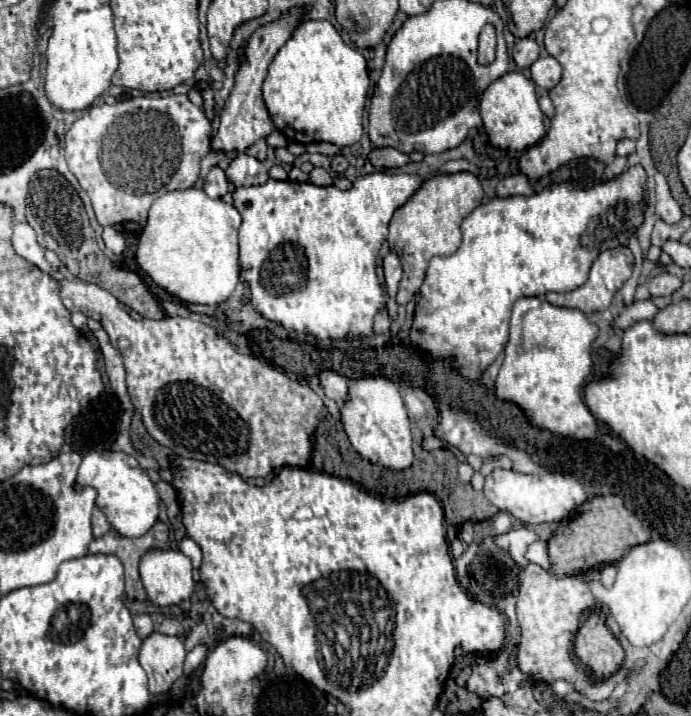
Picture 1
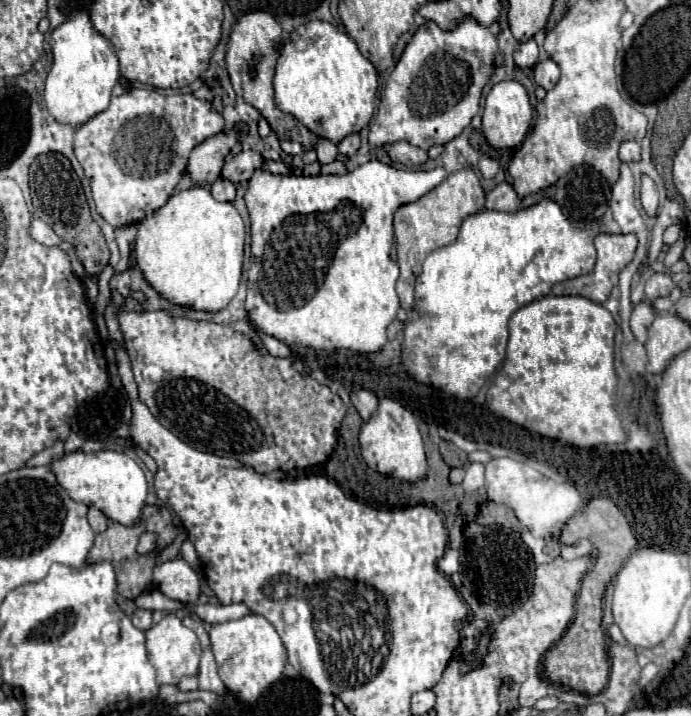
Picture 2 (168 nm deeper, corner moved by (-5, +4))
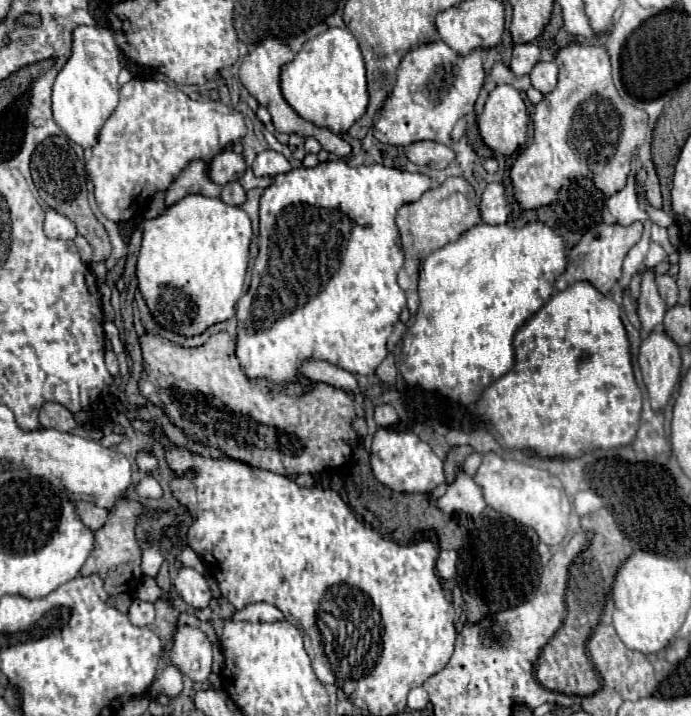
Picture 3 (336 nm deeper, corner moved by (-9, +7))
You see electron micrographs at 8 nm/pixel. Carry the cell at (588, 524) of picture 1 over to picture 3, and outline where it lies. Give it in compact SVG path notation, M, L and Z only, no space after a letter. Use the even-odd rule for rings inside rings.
M605 507L581 517L581 527L585 527L587 531L593 531L593 539L589 549L585 549L581 557L577 557L575 563L571 565L571 571L569 571L571 581L569 581L567 599L565 599L567 601L565 623L555 633L555 637L545 645L535 665L537 681L543 687L551 691L559 691L563 695L593 695L601 687L601 679L587 655L587 641L601 619L605 597L611 591L617 569L625 563L625 559L631 553L631 543L627 543L613 515Z

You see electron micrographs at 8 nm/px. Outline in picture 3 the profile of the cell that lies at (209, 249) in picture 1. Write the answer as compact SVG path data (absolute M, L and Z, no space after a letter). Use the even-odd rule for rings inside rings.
M191 193L179 199L175 205L167 207L167 211L159 217L143 219L137 229L143 233L143 245L137 259L139 291L143 293L159 325L181 335L197 335L213 323L231 319L235 315L235 303L239 301L245 285L249 243L253 235L251 221L241 207L225 205L221 199Z

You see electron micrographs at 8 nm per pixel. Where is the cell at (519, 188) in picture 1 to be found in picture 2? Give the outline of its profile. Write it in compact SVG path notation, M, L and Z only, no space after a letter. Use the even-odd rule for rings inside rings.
M501 182L487 194L485 208L497 210L497 212L517 212L519 210L519 196L511 184Z

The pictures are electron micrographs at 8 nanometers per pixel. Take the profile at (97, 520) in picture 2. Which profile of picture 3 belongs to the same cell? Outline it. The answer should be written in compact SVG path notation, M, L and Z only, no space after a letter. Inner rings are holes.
M79 501L75 503L77 505L77 513L81 513L81 521L85 521L85 525L93 531L101 529L109 517L109 511L107 509L101 509L93 503L85 503L85 501Z

